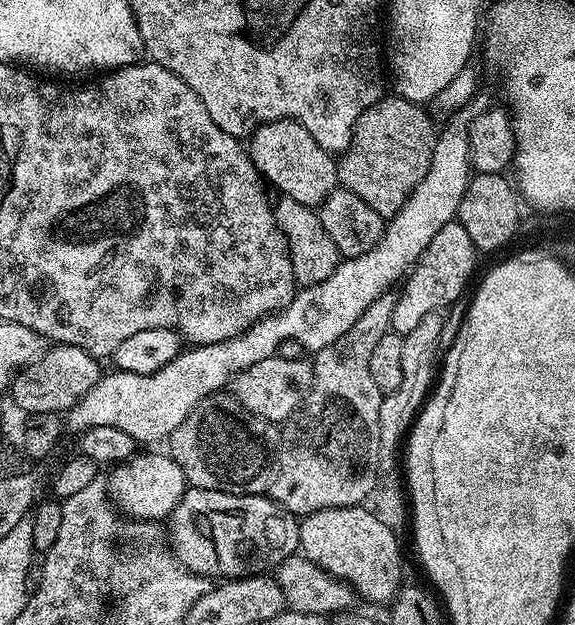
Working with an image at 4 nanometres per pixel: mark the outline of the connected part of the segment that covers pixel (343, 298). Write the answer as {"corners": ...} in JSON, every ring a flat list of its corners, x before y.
{"corners":[[472,107,448,117,446,124,449,125,436,133,434,156,423,182,415,186,405,205,388,217,384,234,371,250,367,250,367,254,342,259,331,278,302,287,287,307,274,315,264,316,243,334,227,342,186,347,181,355,167,362,163,370,155,370,153,376,106,371,99,383,69,409,68,431,70,428,73,434,80,434,91,426,115,426,123,430,123,434,131,434,138,445,160,445,157,443,168,441,169,435,202,400,220,393,229,381,247,370,247,366,255,366,255,362,263,362,263,358,278,355,288,340,306,348,309,354,316,354,323,350,323,346,331,346,335,338,343,338,371,302,388,293,393,283,396,285,406,277,423,250,427,250,431,238,435,238,443,226,457,220,457,211,471,179,469,128,474,117]]}

